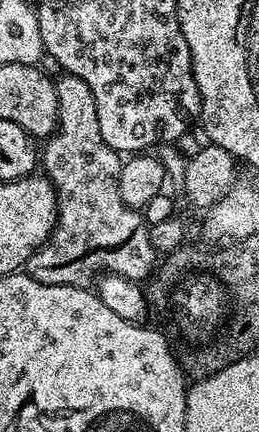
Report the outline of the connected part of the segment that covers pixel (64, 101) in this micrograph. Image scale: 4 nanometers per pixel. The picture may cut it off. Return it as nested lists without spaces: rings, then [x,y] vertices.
[[[64,73],[58,76],[55,79],[57,127],[44,140],[45,147],[43,143],[43,150],[39,155],[40,166],[45,166],[43,174],[53,184],[57,194],[57,220],[49,240],[42,243],[25,263],[24,274],[43,285],[83,288],[88,288],[94,280],[106,273],[134,281],[148,280],[158,266],[159,256],[151,245],[148,234],[137,235],[137,230],[143,227],[142,212],[136,207],[128,207],[119,197],[122,156],[111,149],[111,145],[103,141],[103,133],[99,133],[99,109],[87,81],[79,81],[79,77]]]

